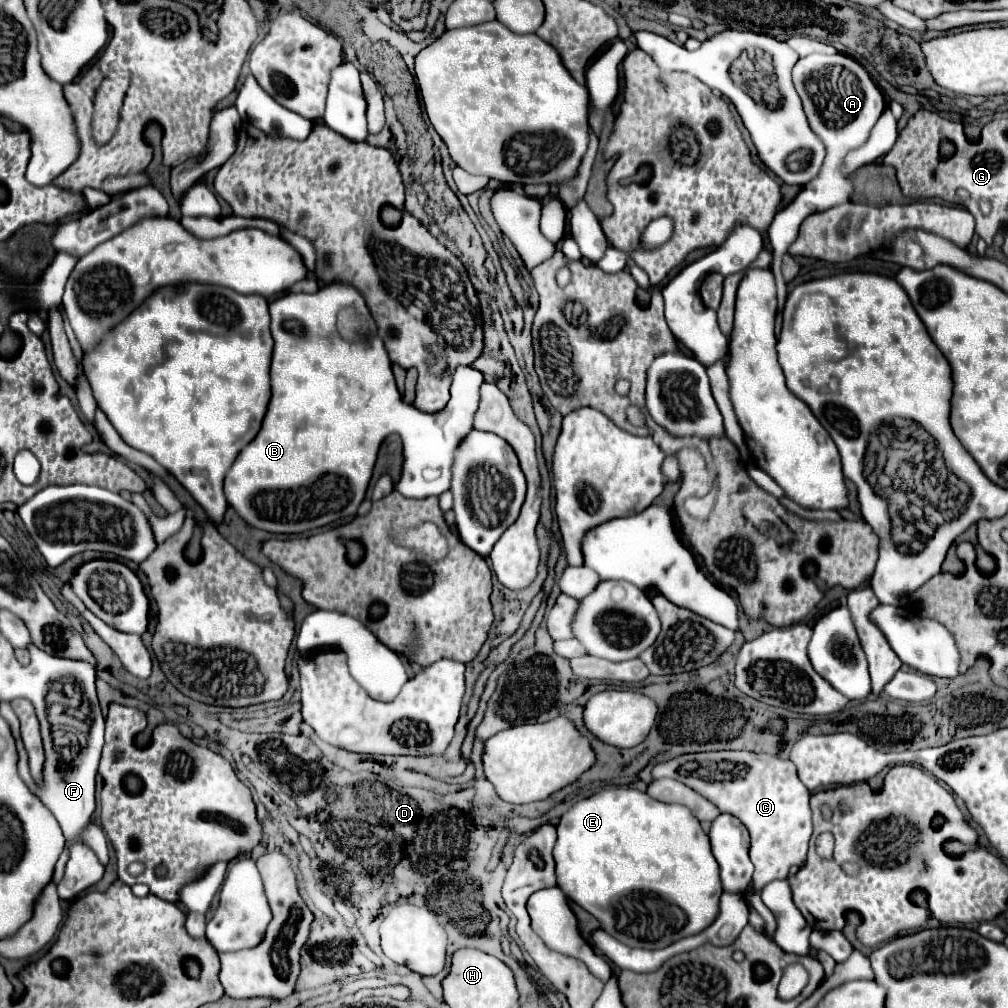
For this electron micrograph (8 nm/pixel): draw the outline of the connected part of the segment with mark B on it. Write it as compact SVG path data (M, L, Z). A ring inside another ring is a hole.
M344 282L322 286L314 294L284 294L270 302L274 338L270 372L272 398L258 436L238 454L224 480L228 504L254 528L276 534L300 534L354 516L364 500L382 440L400 430L404 464L394 489L408 498L440 496L450 490L454 452L468 436L470 428L474 428L472 424L480 406L480 386L484 384L484 376L474 368L458 366L452 378L452 398L448 406L442 412L434 412L434 416L416 412L412 406L404 404L398 394L392 362L382 338L374 336L368 344L366 340L350 342L336 332L336 316L340 308L352 306L354 302L364 302L364 298L352 284Z

